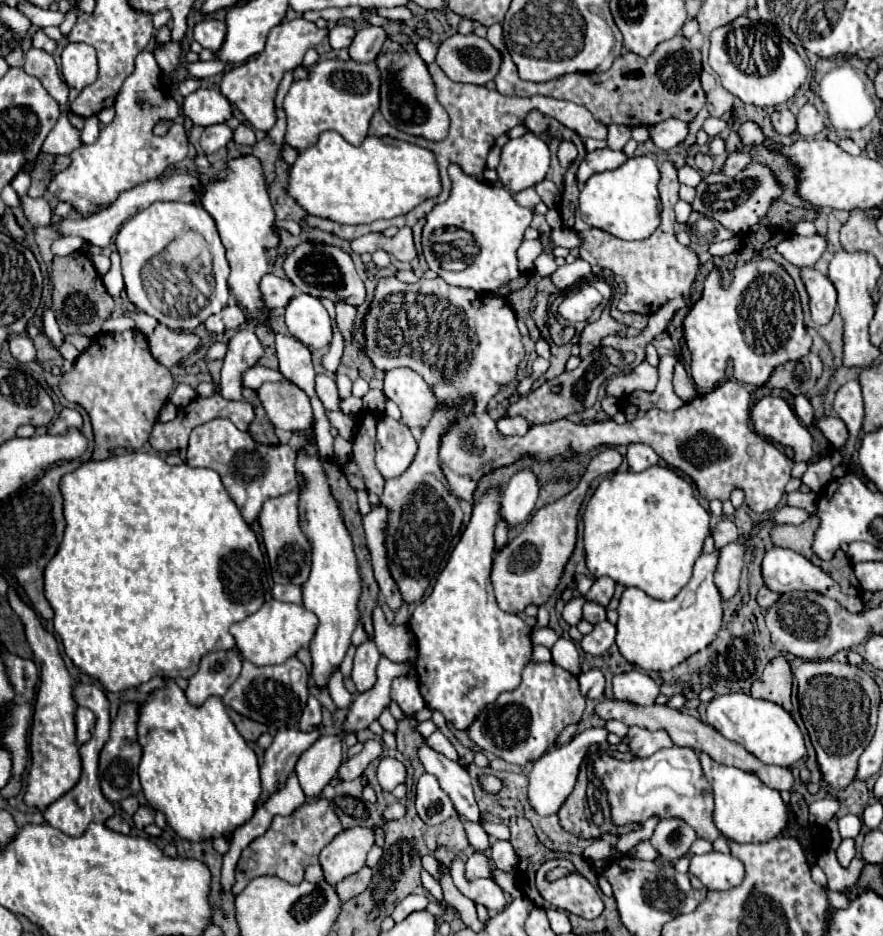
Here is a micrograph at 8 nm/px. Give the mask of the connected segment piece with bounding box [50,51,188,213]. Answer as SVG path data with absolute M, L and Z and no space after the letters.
M142 51L136 57L136 69L124 81L114 109L114 121L102 127L96 143L82 145L72 151L70 167L58 171L50 183L50 193L54 193L60 201L70 203L80 213L112 205L122 191L128 191L144 181L158 179L168 165L182 161L188 153L186 135L156 137L152 133L152 127L160 119L176 119L180 115L180 107L170 95L170 89L162 83L162 71L150 51Z

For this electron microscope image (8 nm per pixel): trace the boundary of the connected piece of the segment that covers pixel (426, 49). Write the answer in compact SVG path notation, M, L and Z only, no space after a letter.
M420 39L418 43L416 43L416 47L418 47L418 53L420 53L420 57L422 57L422 61L426 63L426 65L430 65L432 61L434 61L434 57L436 57L436 45L432 43L432 41L428 41L428 39Z

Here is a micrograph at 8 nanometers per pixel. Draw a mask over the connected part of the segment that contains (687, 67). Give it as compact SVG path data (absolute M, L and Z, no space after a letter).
M500 23L488 29L486 39L503 55L500 73L494 79L496 89L502 95L516 95L516 97L544 95L554 99L566 99L576 105L584 105L594 115L594 119L606 127L612 123L626 125L626 127L638 127L638 125L652 127L666 119L680 119L690 123L698 115L698 111L706 105L706 95L700 85L702 57L700 57L700 51L696 51L684 35L676 35L660 43L660 47L656 47L656 51L646 59L632 51L626 51L614 59L608 71L570 73L546 83L530 83L518 77L518 69L505 47L503 28Z

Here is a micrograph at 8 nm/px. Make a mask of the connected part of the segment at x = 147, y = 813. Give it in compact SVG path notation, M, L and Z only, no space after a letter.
M142 805L142 807L134 813L134 825L136 825L136 829L144 829L144 827L150 825L150 823L154 823L154 811L152 811L150 807Z

